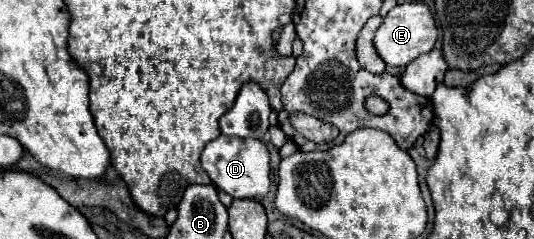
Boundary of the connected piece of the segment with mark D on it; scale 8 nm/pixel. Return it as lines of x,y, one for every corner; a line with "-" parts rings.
219,135
217,139
209,141
201,153
201,165
207,171
207,175
211,177
211,181
215,183
217,189
229,193
233,199
259,199
263,195
267,195
269,191
269,151
267,147
259,141
259,139
237,139
237,137
227,137
227,135

